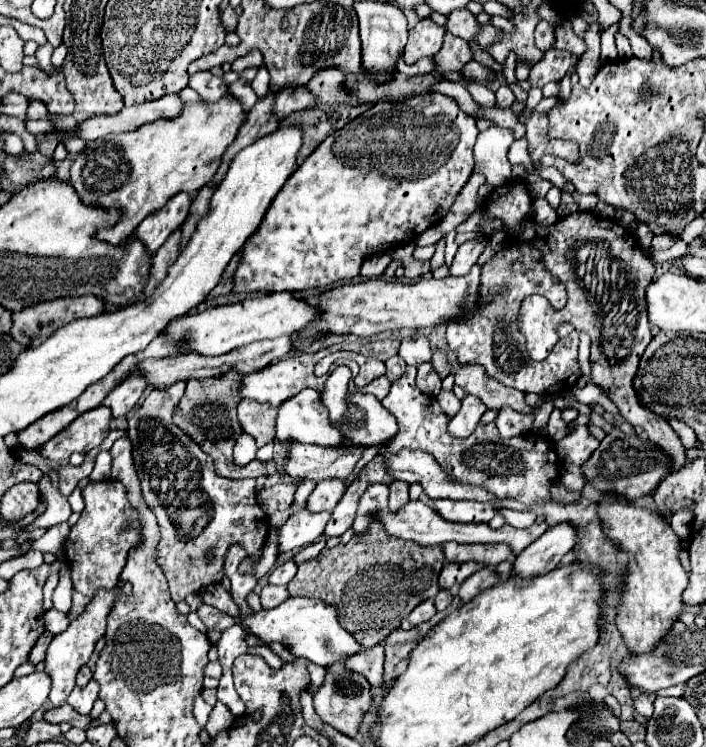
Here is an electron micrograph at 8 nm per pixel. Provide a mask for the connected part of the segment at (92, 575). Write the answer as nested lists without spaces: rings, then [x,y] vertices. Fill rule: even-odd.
[[[104,479],[98,483],[88,483],[82,489],[82,495],[86,507],[78,523],[70,529],[64,549],[72,571],[74,589],[94,597],[98,589],[112,589],[116,585],[116,577],[120,575],[130,549],[138,547],[140,543],[140,521],[136,509],[126,499],[126,487],[120,481]]]

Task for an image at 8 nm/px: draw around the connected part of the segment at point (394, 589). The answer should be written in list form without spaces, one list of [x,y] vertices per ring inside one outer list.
[[[372,523],[362,535],[354,535],[346,545],[324,549],[316,559],[298,565],[296,577],[288,583],[292,597],[318,597],[336,607],[340,625],[362,647],[374,647],[422,601],[434,599],[440,591],[438,575],[444,563],[440,545],[418,547],[416,543],[386,535],[380,523]]]

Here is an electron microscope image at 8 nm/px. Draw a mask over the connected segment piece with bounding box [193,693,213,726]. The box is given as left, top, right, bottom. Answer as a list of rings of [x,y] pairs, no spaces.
[[[200,693],[196,696],[194,701],[193,714],[199,725],[201,726],[206,725],[208,717],[212,711],[212,708],[213,708],[212,706],[210,706],[203,700]]]

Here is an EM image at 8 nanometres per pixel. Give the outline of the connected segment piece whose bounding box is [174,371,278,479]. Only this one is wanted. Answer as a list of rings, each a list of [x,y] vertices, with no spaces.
[[[232,371],[230,375],[222,375],[218,379],[204,379],[202,383],[190,381],[186,387],[186,395],[182,397],[182,403],[178,405],[178,411],[174,411],[174,423],[178,423],[178,427],[186,431],[202,447],[202,451],[214,459],[216,473],[220,477],[228,479],[248,479],[248,477],[258,479],[262,475],[270,477],[278,473],[276,463],[252,461],[246,467],[234,467],[232,463],[232,437],[238,437],[244,431],[236,417],[236,407],[242,401],[238,387],[242,387],[242,375]]]

